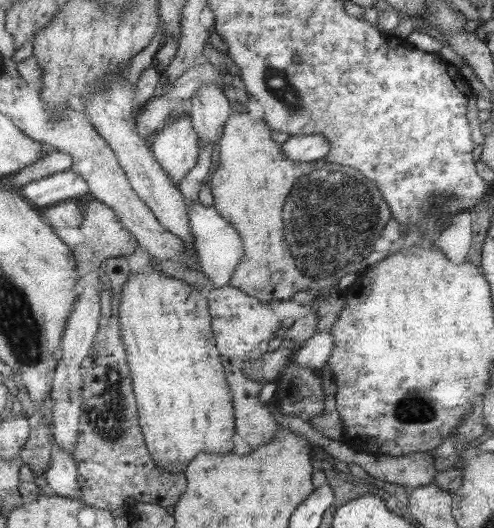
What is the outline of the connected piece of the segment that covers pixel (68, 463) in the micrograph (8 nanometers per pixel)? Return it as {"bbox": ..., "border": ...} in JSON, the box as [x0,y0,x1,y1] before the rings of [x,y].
{"bbox":[44,446,80,499],"border":[[[53,446],[52,462],[49,462],[49,468],[44,474],[50,494],[80,499],[77,474],[76,461],[73,460],[72,455],[57,446]]]}

